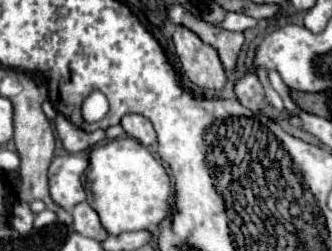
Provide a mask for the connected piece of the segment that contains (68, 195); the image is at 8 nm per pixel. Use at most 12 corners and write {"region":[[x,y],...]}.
{"region":[[69,153],[53,159],[49,191],[69,209],[85,201],[81,175],[87,157]]}

